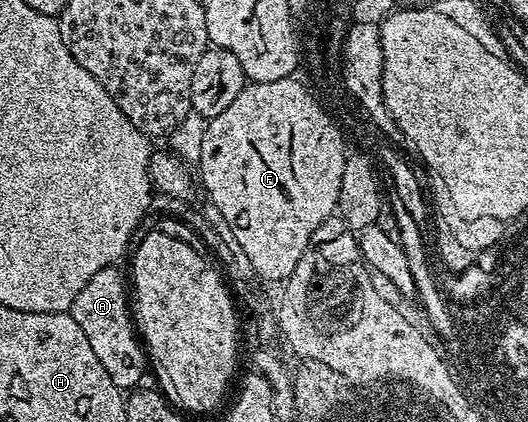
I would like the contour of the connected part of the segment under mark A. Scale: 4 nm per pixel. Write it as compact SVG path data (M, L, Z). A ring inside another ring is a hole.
M119 264L102 267L78 291L78 299L74 299L71 307L72 318L86 331L86 339L90 339L90 347L94 347L94 355L106 367L106 373L114 379L121 391L131 390L139 386L144 372L149 372L150 358L146 346L136 328L134 305L130 300L130 281L120 270Z

